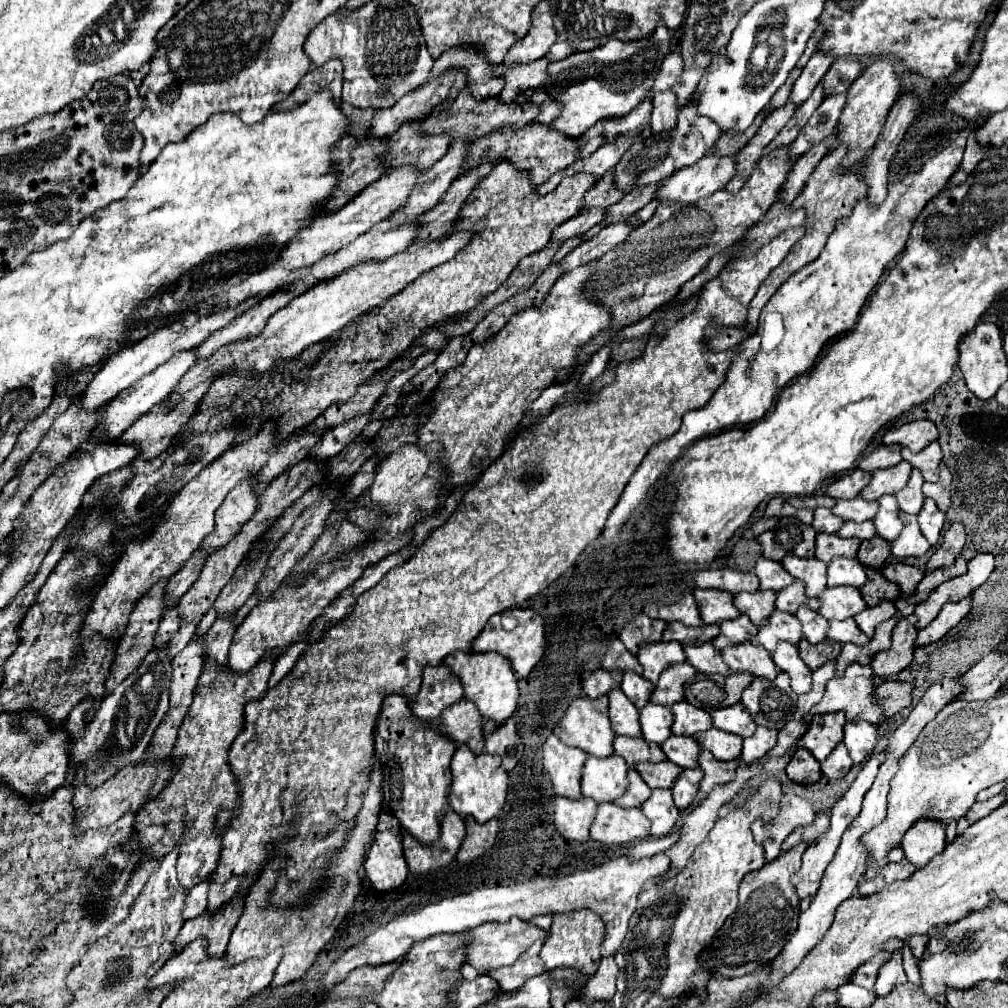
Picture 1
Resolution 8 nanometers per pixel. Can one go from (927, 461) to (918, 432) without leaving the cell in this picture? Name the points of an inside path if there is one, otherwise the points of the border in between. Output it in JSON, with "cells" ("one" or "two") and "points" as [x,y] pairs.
{"cells":"two","points":[[910,450],[914,454],[917,454],[918,452],[921,452],[924,448],[927,448],[928,444],[931,444],[934,440],[937,440]]}

